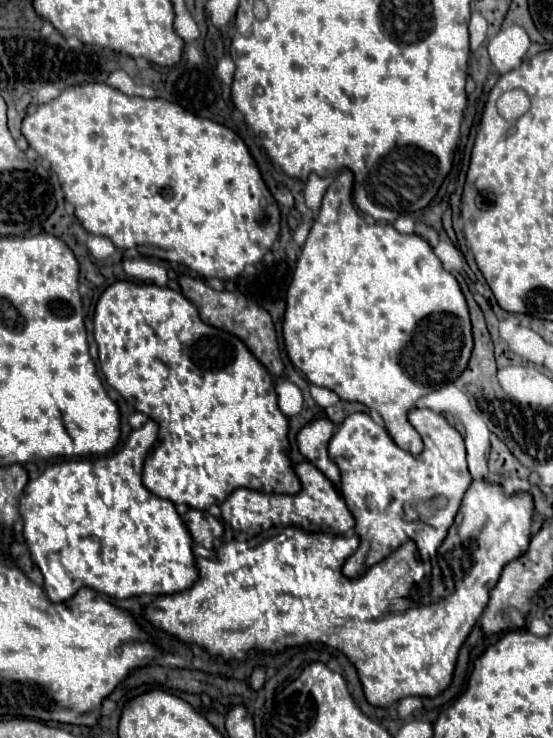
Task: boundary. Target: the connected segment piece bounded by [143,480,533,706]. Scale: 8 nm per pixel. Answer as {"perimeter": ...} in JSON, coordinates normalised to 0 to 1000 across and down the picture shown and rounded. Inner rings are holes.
{"perimeter":[[[859,650],[852,656],[852,661],[844,664],[841,675],[837,675],[837,686],[819,707],[819,713],[812,715],[808,721],[808,729],[801,732],[801,737],[790,743],[790,753],[787,753],[787,762],[779,759],[761,760],[752,748],[750,736],[740,732],[727,740],[718,743],[705,753],[700,753],[693,762],[685,762],[685,767],[671,767],[667,775],[649,783],[649,786],[631,786],[617,778],[617,770],[620,770],[620,762],[631,751],[642,748],[646,743],[646,734],[649,729],[638,724],[638,726],[599,726],[599,724],[559,724],[559,721],[548,721],[533,713],[526,715],[490,715],[483,721],[472,721],[465,726],[458,726],[454,732],[443,732],[443,734],[432,734],[432,732],[418,732],[418,734],[407,734],[396,740],[396,745],[389,745],[389,756],[356,756],[356,772],[360,772],[360,786],[338,799],[338,802],[327,802],[327,805],[313,805],[313,808],[280,808],[280,813],[266,821],[259,821],[259,835],[262,840],[284,851],[284,854],[295,854],[295,856],[306,856],[309,862],[338,870],[338,873],[356,873],[363,875],[374,886],[382,886],[385,892],[400,889],[407,897],[414,897],[418,892],[425,892],[429,897],[443,894],[450,881],[465,881],[465,883],[512,883],[519,878],[530,878],[530,875],[541,875],[541,873],[559,873],[559,870],[580,870],[580,873],[591,873],[599,878],[609,878],[617,881],[635,897],[638,902],[646,905],[646,913],[649,913],[649,921],[656,927],[656,938],[660,938],[660,946],[667,954],[675,957],[707,957],[714,954],[718,949],[732,946],[732,943],[790,943],[797,940],[812,927],[816,927],[816,919],[819,919],[819,908],[823,908],[823,894],[826,894],[826,883],[837,873],[837,867],[848,862],[852,851],[859,848],[859,843],[866,840],[873,824],[881,821],[881,813],[884,813],[884,797],[895,794],[895,789],[902,786],[906,780],[906,772],[910,767],[935,756],[946,745],[953,745],[953,737],[957,737],[957,715],[960,715],[960,707],[964,707],[964,678],[960,672],[949,667],[949,669],[931,669],[931,672],[913,672],[906,659],[899,656],[881,656],[873,650]]]}

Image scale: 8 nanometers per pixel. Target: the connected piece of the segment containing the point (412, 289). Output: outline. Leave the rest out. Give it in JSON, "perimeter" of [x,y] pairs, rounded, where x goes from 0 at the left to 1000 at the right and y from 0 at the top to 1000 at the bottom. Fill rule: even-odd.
{"perimeter":[[[617,230],[606,238],[537,352],[512,428],[515,474],[562,520],[602,528],[617,542],[642,542],[682,556],[711,599],[743,615],[758,615],[765,599],[736,572],[736,558],[758,537],[819,518],[844,499],[855,472],[844,409],[823,374],[801,366],[772,325],[754,317],[725,317],[707,304],[667,306],[649,293],[635,271],[635,249],[635,230]]]}

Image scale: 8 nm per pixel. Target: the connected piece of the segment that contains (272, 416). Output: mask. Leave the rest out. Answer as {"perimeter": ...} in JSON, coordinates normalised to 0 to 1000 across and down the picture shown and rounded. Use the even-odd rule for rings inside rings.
{"perimeter":[[[204,382],[179,404],[168,428],[168,455],[179,472],[179,493],[190,515],[288,575],[288,593],[262,621],[259,656],[288,675],[378,691],[429,661],[479,669],[537,669],[544,653],[519,621],[519,566],[501,550],[494,512],[479,496],[421,453],[363,436],[353,412],[327,396],[280,385]]]}

